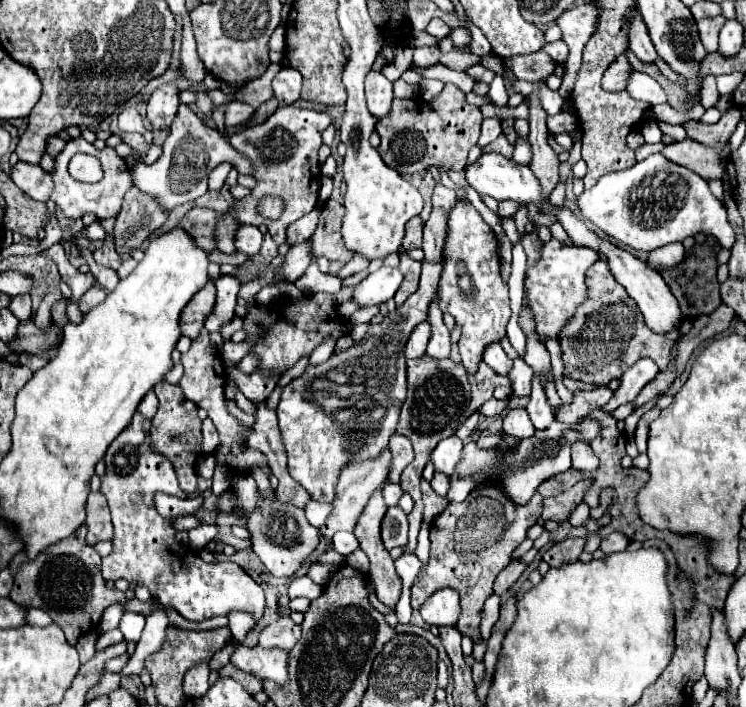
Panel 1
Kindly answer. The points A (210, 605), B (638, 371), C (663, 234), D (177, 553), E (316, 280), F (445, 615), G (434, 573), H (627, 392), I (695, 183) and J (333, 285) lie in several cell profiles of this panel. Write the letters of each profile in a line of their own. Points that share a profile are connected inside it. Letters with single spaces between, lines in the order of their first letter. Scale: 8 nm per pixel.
A D
B H
C I
E J
F
G

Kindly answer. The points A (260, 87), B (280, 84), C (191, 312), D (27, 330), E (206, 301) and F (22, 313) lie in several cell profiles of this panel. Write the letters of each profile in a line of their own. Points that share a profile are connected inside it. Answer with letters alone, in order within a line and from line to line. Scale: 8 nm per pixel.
A
B
C E
D
F

